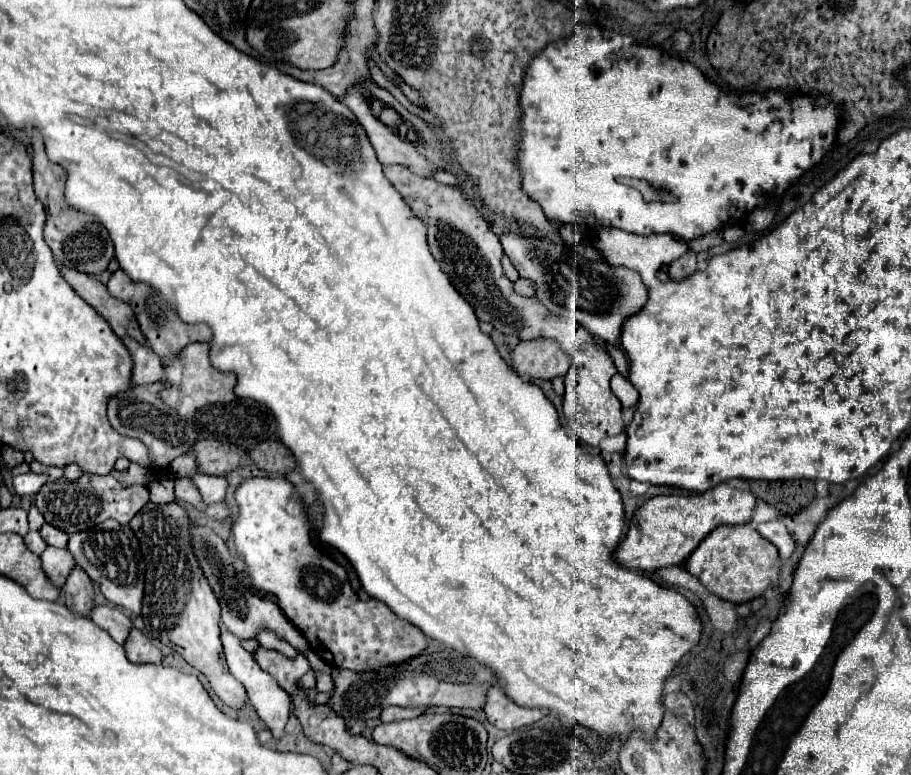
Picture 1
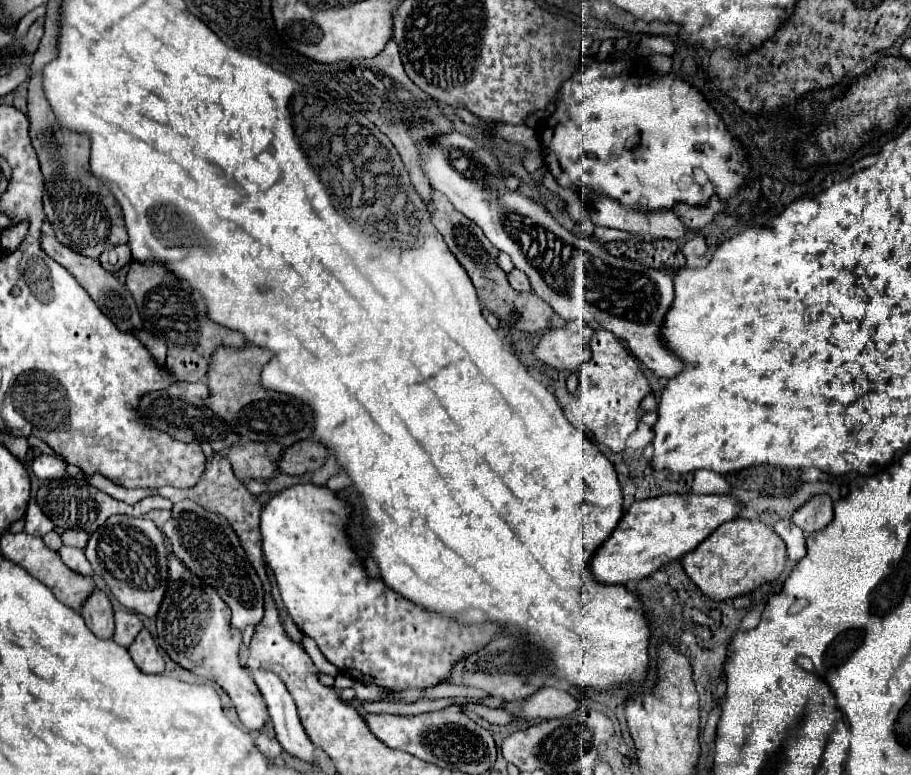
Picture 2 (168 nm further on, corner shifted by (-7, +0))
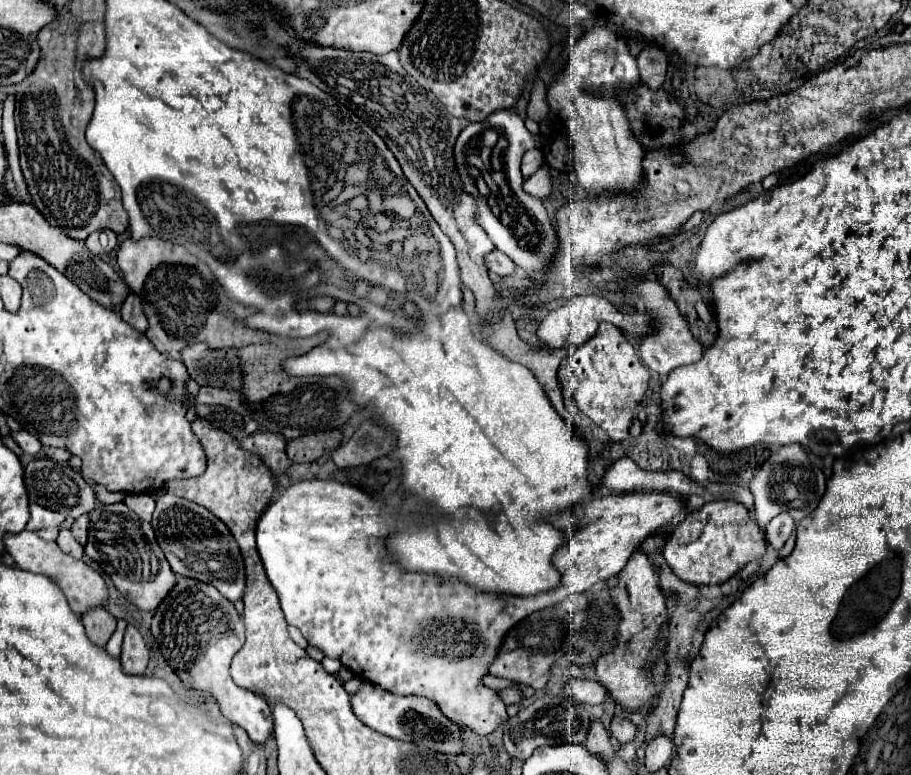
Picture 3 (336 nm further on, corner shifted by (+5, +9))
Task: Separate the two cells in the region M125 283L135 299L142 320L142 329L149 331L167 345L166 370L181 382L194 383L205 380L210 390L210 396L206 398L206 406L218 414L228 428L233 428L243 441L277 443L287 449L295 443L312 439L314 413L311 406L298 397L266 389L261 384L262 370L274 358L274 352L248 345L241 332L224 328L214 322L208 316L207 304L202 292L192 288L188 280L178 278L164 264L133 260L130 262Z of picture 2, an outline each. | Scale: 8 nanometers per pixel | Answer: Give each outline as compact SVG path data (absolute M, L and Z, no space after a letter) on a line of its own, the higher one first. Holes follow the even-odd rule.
M147 261L130 262L126 277L127 289L135 299L142 320L142 329L163 340L167 345L166 370L181 382L200 382L206 379L214 352L220 347L245 348L248 343L241 332L220 326L208 316L202 292L192 288L188 280L172 274L166 265Z
M252 345L241 349L217 348L205 379L210 390L206 406L218 414L228 428L233 428L243 441L277 443L287 449L295 443L312 439L314 413L311 406L298 397L262 386L262 370L272 358L274 352Z

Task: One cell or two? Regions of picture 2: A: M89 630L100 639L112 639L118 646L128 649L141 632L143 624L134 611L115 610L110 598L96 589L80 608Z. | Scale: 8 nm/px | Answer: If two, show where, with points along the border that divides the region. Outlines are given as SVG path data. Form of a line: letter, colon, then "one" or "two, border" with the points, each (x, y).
A: two, border (115, 610), (113, 612), (114, 629), (112, 639)

